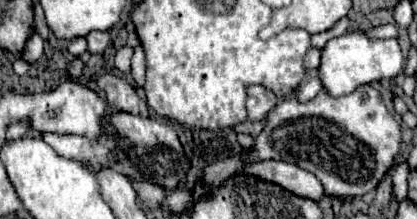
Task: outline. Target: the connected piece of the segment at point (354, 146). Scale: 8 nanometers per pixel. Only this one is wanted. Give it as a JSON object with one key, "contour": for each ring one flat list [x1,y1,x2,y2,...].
{"contour":[[360,86,358,90,334,98,320,90,310,102,300,104,296,98,282,100,268,116,266,128,256,138,254,150,226,158,204,168,204,182,216,186,238,172,244,162,284,160,312,172,324,186,324,194,354,198,374,190,386,172,394,166,400,148,400,128,394,116,382,104,378,90]]}

